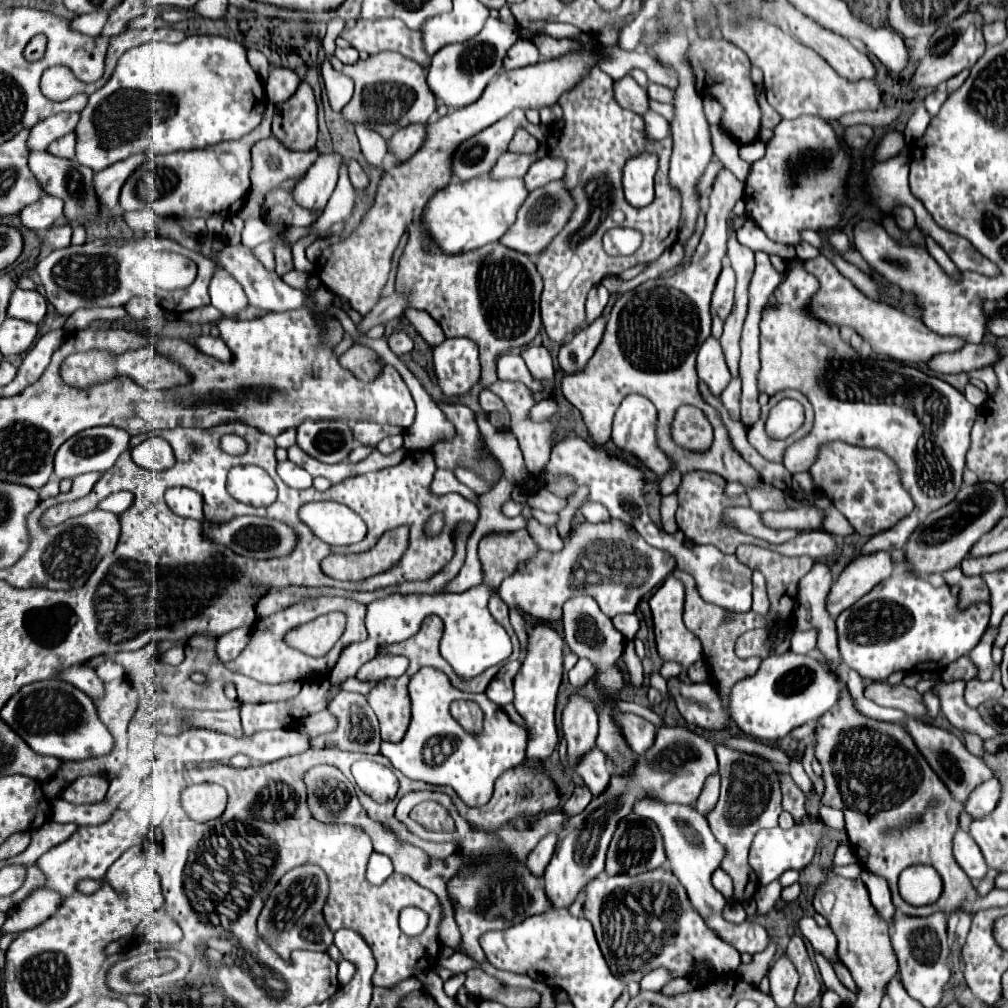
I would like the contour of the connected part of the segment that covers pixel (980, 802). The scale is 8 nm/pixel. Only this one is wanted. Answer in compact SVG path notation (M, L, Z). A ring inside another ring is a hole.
M990 778L970 792L968 800L964 802L964 810L972 818L984 818L986 814L990 814L990 810L994 810L994 806L998 804L998 798L1000 798L998 780Z

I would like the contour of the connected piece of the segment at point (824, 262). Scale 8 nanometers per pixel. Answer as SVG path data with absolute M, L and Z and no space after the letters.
M816 256L812 260L804 260L804 270L814 274L820 282L818 292L810 298L808 314L812 318L818 318L820 322L826 322L830 326L850 326L854 328L876 354L884 354L892 360L898 360L902 364L924 364L934 354L942 352L954 352L962 346L962 340L956 336L938 336L930 328L926 328L920 320L902 316L902 309L895 304L876 302L866 298L848 278L844 278L838 268L826 258Z

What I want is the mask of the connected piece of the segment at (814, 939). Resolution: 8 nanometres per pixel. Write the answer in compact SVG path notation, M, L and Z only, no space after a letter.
M802 918L800 928L802 928L804 936L810 940L816 954L822 954L830 962L840 962L838 952L836 952L838 942L830 928L820 928L812 918Z

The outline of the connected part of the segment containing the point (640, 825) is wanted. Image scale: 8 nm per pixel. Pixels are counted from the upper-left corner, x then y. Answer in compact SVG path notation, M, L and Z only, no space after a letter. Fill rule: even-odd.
M628 814L626 818L620 820L614 838L608 846L606 854L606 874L616 876L616 874L628 874L636 876L646 870L654 870L666 862L666 852L664 852L664 842L660 836L660 830L656 828L654 822L638 816L638 814Z

